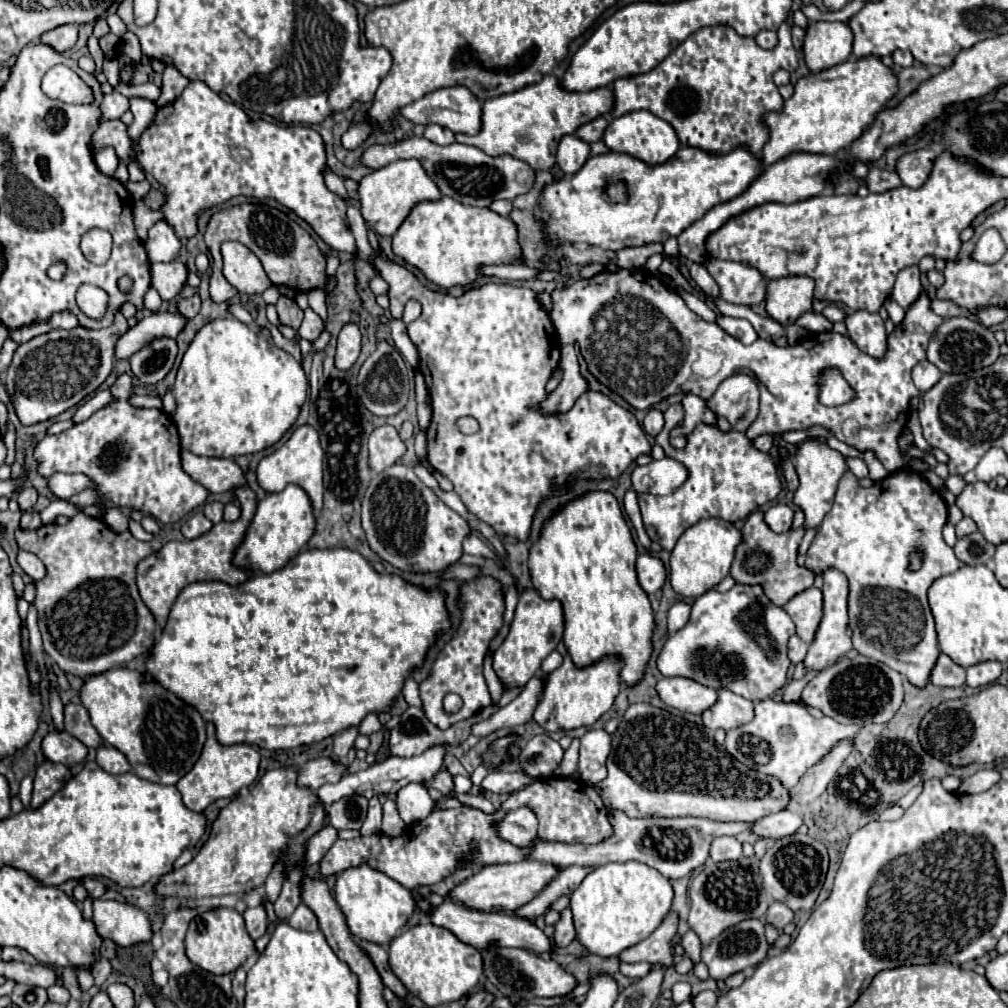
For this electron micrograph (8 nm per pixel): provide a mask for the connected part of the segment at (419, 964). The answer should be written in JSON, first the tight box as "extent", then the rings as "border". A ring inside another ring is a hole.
{"extent":[388,923,482,1007],"border":[[[420,923],[404,929],[390,943],[388,963],[404,987],[428,1007],[458,1001],[470,995],[482,975],[482,955],[478,949],[462,943],[454,933],[432,923]]]}

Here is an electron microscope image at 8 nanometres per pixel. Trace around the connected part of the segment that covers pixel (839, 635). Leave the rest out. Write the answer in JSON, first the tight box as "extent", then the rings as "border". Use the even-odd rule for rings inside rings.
{"extent":[804,569,852,671],"border":[[[828,569],[824,575],[824,615],[822,621],[816,629],[814,641],[808,649],[808,655],[804,659],[804,667],[812,669],[812,671],[822,671],[834,663],[838,663],[842,657],[846,657],[852,651],[852,639],[850,635],[846,635],[848,631],[848,611],[846,611],[846,599],[848,599],[848,581],[846,575],[836,571],[836,569]]]}

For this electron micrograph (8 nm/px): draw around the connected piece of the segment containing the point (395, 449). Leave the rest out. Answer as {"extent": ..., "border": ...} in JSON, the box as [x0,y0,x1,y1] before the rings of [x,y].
{"extent":[370,425,406,473],"border":[[[382,425],[370,435],[370,467],[372,473],[382,473],[382,469],[394,465],[406,453],[406,445],[398,431],[390,425]]]}

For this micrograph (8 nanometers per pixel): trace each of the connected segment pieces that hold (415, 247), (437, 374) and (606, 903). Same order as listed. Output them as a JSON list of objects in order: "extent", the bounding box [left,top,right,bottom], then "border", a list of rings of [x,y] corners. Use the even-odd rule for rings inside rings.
[{"extent":[392,197,522,289],"border":[[[442,197],[440,201],[422,201],[418,203],[412,213],[404,219],[396,235],[392,237],[392,251],[396,257],[404,259],[408,265],[418,267],[428,281],[438,285],[440,289],[450,287],[468,287],[470,283],[478,281],[480,269],[484,265],[508,265],[508,263],[522,263],[522,249],[518,243],[518,227],[510,217],[502,217],[492,209],[484,207],[468,207],[452,197]]]},{"extent":[374,253,652,541],"border":[[[380,253],[376,255],[374,267],[390,285],[388,297],[392,317],[402,317],[408,299],[416,299],[422,305],[422,315],[408,325],[408,335],[418,347],[420,373],[424,375],[432,397],[432,423],[428,429],[434,429],[434,441],[428,441],[428,463],[454,483],[454,491],[460,495],[462,503],[482,521],[492,525],[498,535],[526,541],[534,509],[544,497],[550,497],[552,481],[562,485],[566,479],[618,477],[638,455],[652,453],[652,445],[636,417],[604,393],[586,393],[574,403],[574,409],[554,417],[544,417],[532,409],[532,405],[546,397],[544,387],[560,361],[560,347],[552,331],[550,315],[538,301],[536,291],[486,283],[460,297],[450,297],[428,291],[402,265],[382,259]],[[466,415],[478,419],[480,431],[476,435],[464,435],[458,429],[456,421]]]},{"extent":[570,861,672,957],"border":[[[638,861],[606,863],[590,871],[572,891],[570,909],[580,943],[594,955],[614,957],[646,939],[672,909],[672,885],[656,869]]]}]

